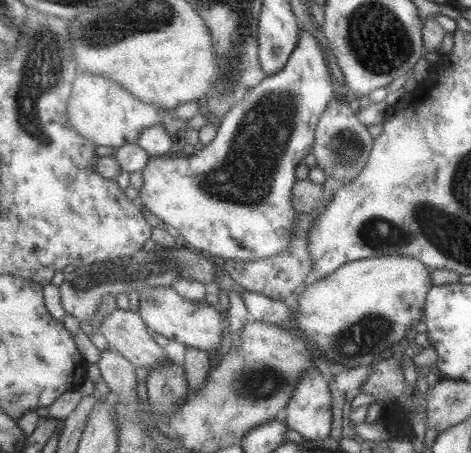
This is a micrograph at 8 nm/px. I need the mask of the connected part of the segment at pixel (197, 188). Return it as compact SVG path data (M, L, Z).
M298 22L297 26L299 26L297 45L293 47L293 51L291 51L291 55L289 55L289 59L287 59L285 65L274 74L266 75L255 87L249 90L249 93L241 101L237 102L237 104L225 113L222 119L217 122L217 135L215 135L214 139L208 145L205 145L201 151L189 156L184 156L175 151L166 156L152 157L145 170L142 171L144 183L139 189L139 197L136 201L152 213L155 213L163 224L175 228L179 235L183 237L188 247L200 253L209 253L211 258L215 256L218 261L253 261L253 259L277 255L287 249L289 239L291 239L291 231L293 231L293 226L296 225L296 221L294 220L297 218L298 213L292 210L290 203L291 189L296 181L294 167L302 164L304 158L312 153L314 131L318 119L321 117L321 113L323 113L328 101L336 97L333 93L335 83L327 66L320 41L316 37L313 37L309 31L305 32L301 23Z

